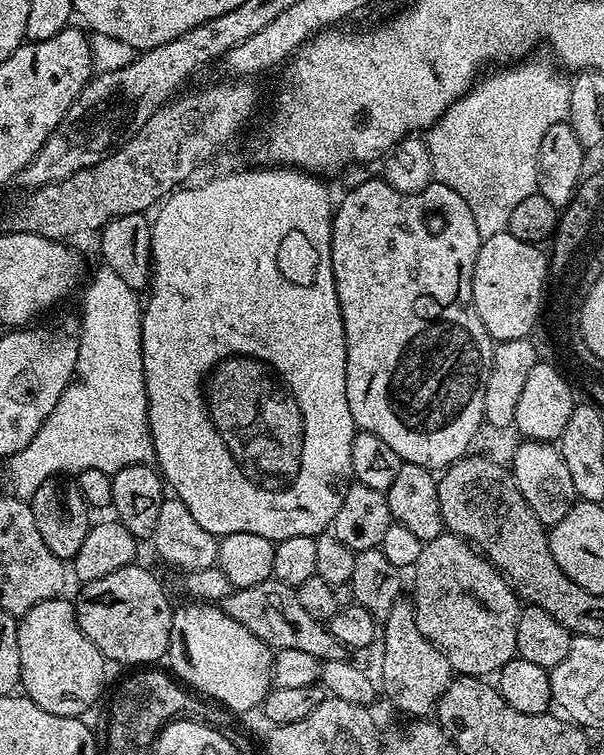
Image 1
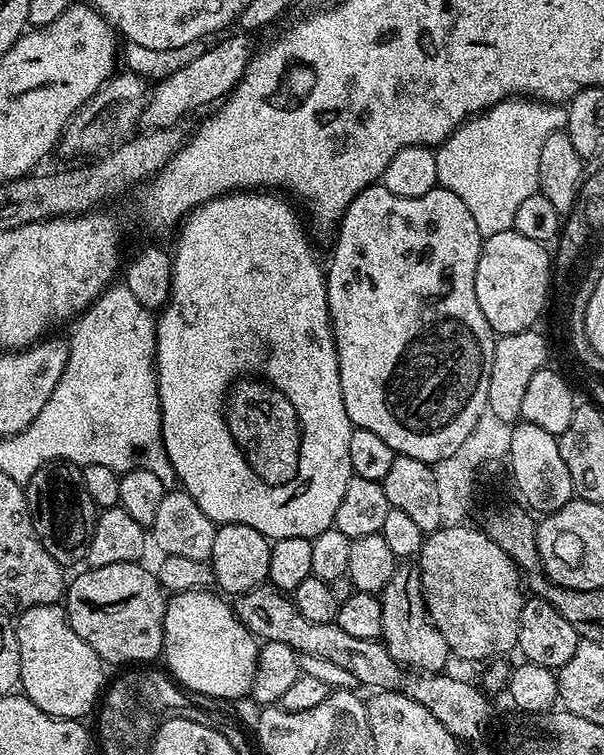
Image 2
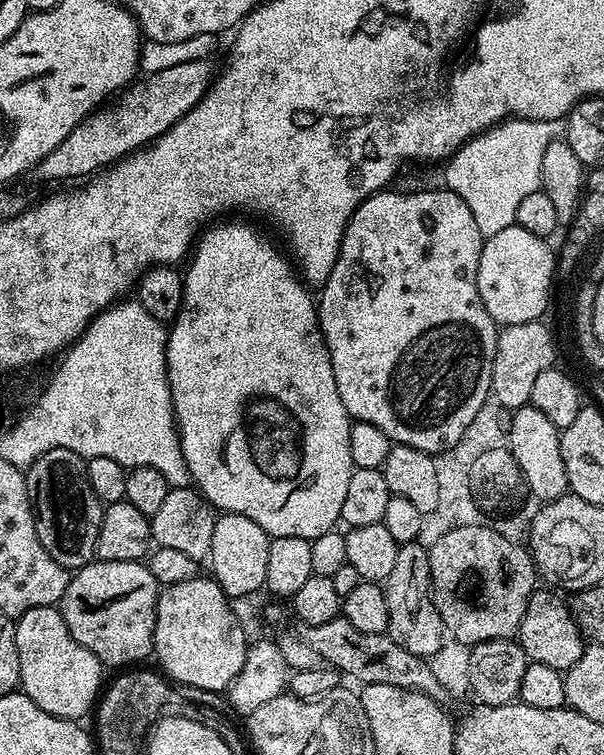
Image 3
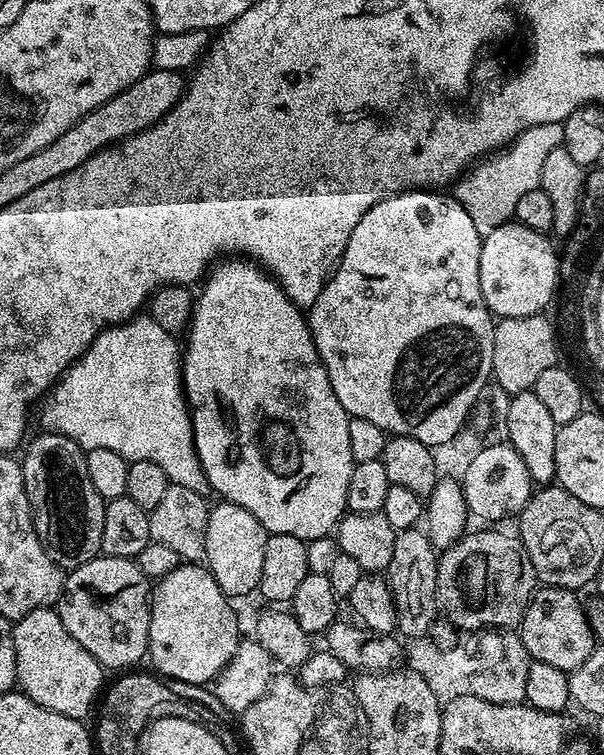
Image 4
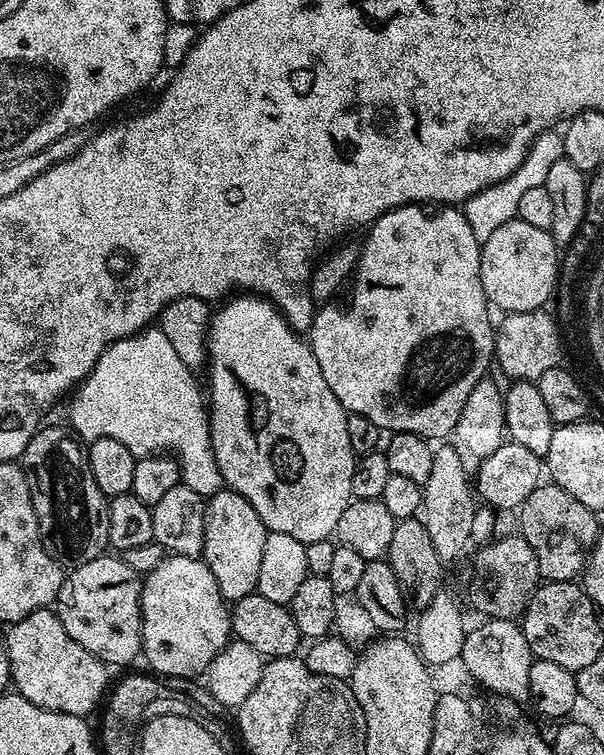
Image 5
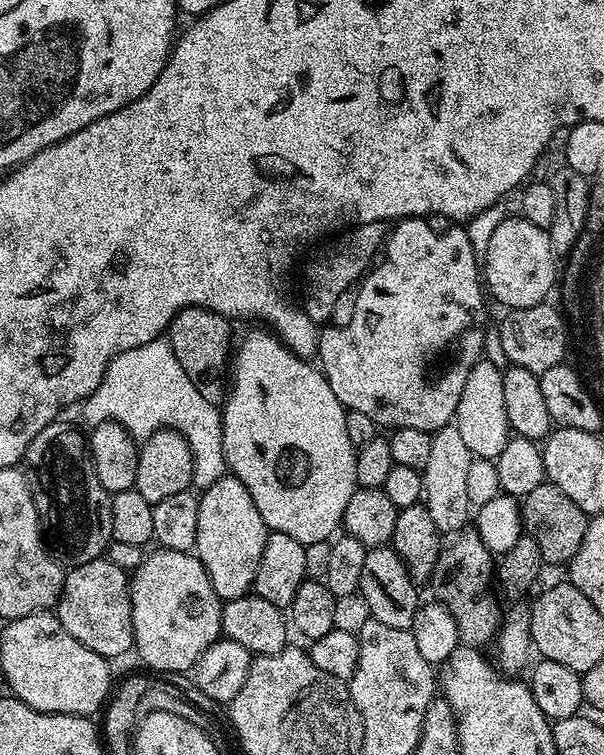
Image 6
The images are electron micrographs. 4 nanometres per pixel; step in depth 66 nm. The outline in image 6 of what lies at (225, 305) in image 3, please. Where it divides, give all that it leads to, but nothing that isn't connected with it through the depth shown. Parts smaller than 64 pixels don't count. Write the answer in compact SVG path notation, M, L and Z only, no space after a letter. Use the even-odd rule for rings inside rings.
M256 326L253 332L244 336L244 341L237 343L234 348L234 359L230 364L230 391L222 404L222 450L226 454L228 472L238 477L242 486L250 490L250 498L254 498L254 506L258 506L258 514L262 514L264 525L269 530L290 534L299 544L313 544L323 540L331 541L334 533L341 527L346 502L357 490L356 482L356 447L350 442L350 434L346 434L346 409L338 398L334 398L334 390L330 390L330 382L326 382L324 373L320 371L315 363L309 362L296 356L284 345L271 331Z

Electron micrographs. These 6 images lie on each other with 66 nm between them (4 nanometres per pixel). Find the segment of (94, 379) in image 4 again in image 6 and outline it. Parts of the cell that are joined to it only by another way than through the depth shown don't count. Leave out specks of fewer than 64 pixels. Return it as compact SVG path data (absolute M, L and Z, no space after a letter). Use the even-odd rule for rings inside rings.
M167 338L151 340L146 342L146 346L134 346L134 350L126 350L115 356L110 366L106 366L106 374L102 382L98 382L98 390L94 390L94 394L90 394L88 399L83 401L82 408L89 425L95 426L113 420L115 424L122 425L138 442L147 440L161 428L171 428L177 432L192 451L192 483L197 489L214 486L214 482L218 482L218 478L228 472L226 454L222 450L221 409L206 402L206 398L198 394L198 386L194 386L194 382L186 378L186 370L182 370L178 358L174 358L174 346L170 346Z

